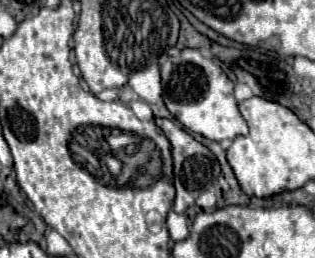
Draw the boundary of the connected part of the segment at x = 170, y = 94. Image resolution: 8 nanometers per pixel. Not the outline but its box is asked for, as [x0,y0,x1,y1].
[161,49,247,141]

